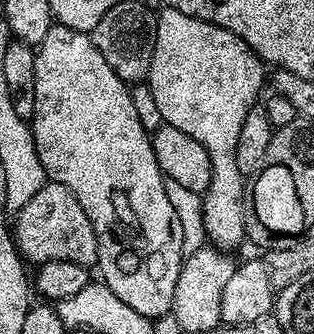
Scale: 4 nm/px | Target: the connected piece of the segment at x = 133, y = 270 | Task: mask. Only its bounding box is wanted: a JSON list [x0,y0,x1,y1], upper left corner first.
[29,22,185,318]

